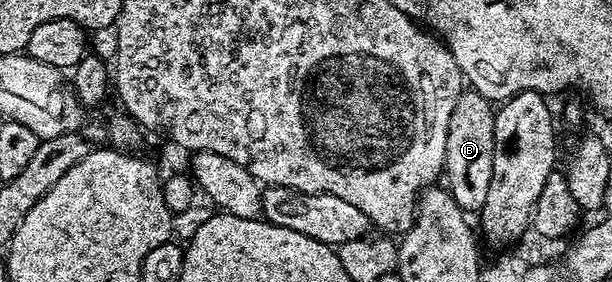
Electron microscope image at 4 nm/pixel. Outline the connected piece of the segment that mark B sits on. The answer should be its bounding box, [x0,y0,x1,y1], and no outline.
[444,91,494,211]

